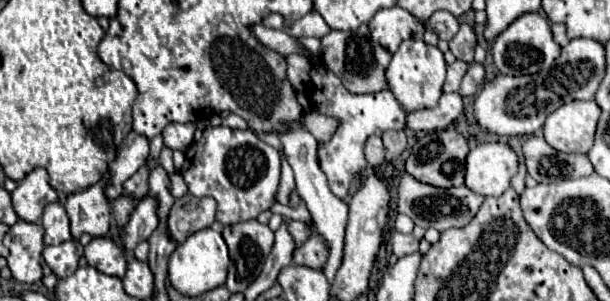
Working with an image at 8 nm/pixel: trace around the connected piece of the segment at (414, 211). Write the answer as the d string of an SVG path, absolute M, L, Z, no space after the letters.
M405 172L399 176L397 212L409 216L421 228L431 228L433 226L439 232L443 232L447 228L461 228L461 226L465 226L473 220L473 216L477 214L481 204L483 204L483 196L471 192L467 186L443 190L443 188L435 188L435 186L417 182L413 176L409 176Z

